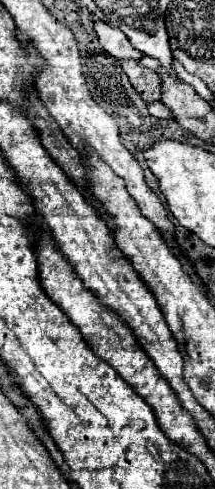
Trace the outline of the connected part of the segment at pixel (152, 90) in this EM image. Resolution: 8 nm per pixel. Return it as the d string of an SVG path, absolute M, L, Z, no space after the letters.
M123 63L121 67L145 103L161 101L161 79L155 71L145 69L141 63Z

